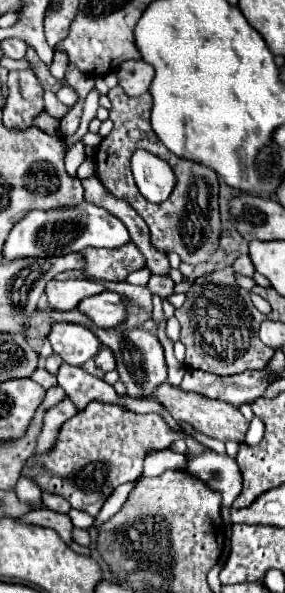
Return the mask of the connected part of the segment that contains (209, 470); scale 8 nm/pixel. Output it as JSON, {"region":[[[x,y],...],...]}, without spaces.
{"region":[[[205,452],[185,466],[187,472],[195,472],[195,476],[209,482],[211,488],[223,492],[223,506],[231,506],[233,500],[241,494],[243,476],[237,462],[229,456],[217,452]]]}

